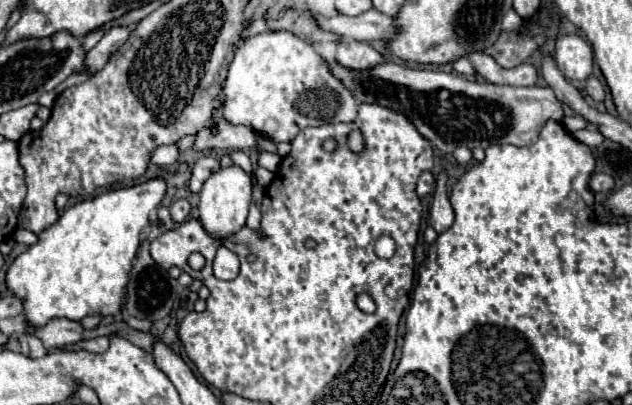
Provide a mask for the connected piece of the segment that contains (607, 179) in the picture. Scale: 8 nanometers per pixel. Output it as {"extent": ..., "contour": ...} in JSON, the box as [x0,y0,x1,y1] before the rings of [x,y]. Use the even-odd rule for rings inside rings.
{"extent":[588,173,614,191],"contour":[[[594,173],[590,177],[590,183],[588,185],[590,185],[592,191],[612,191],[614,179],[610,175],[606,175],[606,173]]]}

